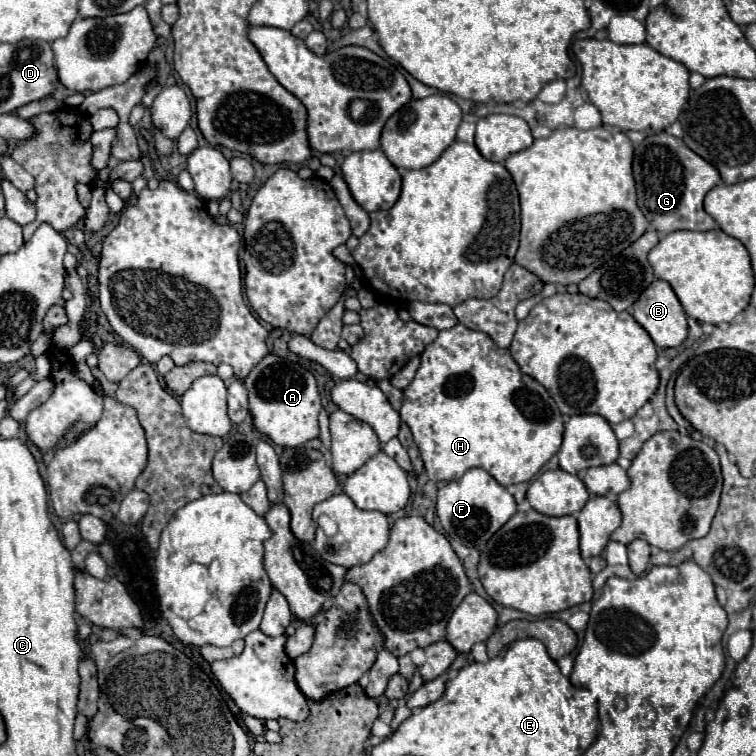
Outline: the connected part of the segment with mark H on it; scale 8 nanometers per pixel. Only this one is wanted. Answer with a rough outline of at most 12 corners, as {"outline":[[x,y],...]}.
{"outline":[[439,331],[401,419],[431,481],[503,487],[559,451],[563,415],[507,349]]}

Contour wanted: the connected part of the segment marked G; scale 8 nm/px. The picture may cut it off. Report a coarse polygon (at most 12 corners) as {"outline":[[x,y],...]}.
{"outline":[[665,131],[635,147],[639,209],[657,231],[715,229],[719,171]]}

